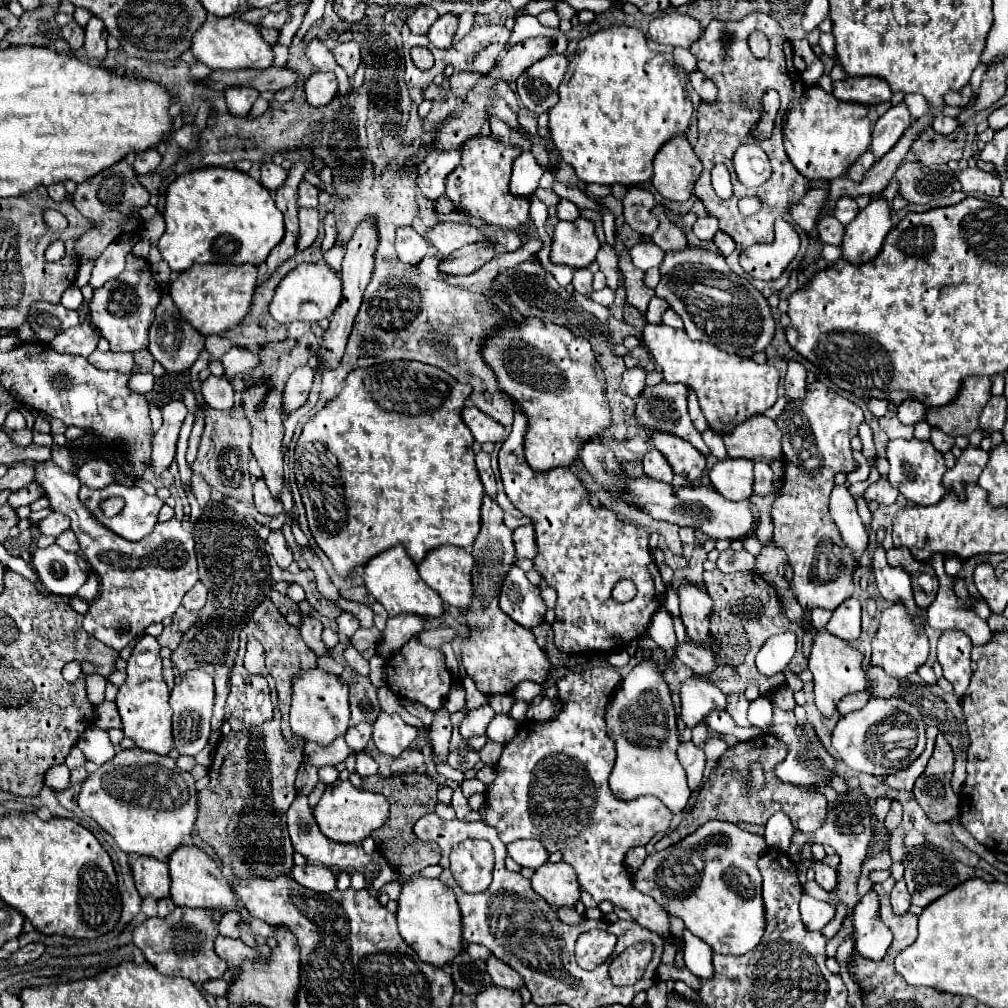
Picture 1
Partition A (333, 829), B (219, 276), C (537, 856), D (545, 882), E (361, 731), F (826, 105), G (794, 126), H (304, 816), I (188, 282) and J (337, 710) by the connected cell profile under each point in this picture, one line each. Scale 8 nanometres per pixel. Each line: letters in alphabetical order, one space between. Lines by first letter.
A
B I
C
D
E
F G
H
J

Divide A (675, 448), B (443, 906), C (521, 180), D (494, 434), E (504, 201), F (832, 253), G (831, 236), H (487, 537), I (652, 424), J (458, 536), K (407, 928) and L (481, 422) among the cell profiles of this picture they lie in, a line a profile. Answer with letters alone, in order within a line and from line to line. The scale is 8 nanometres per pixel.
A
B K
C
D L
E
F
G
H
I
J

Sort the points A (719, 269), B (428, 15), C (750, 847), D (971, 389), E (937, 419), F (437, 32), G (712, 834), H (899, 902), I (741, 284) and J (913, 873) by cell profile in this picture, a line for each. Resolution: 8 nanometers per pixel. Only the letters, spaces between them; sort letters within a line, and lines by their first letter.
A I
B
C G
D E
F
H
J

